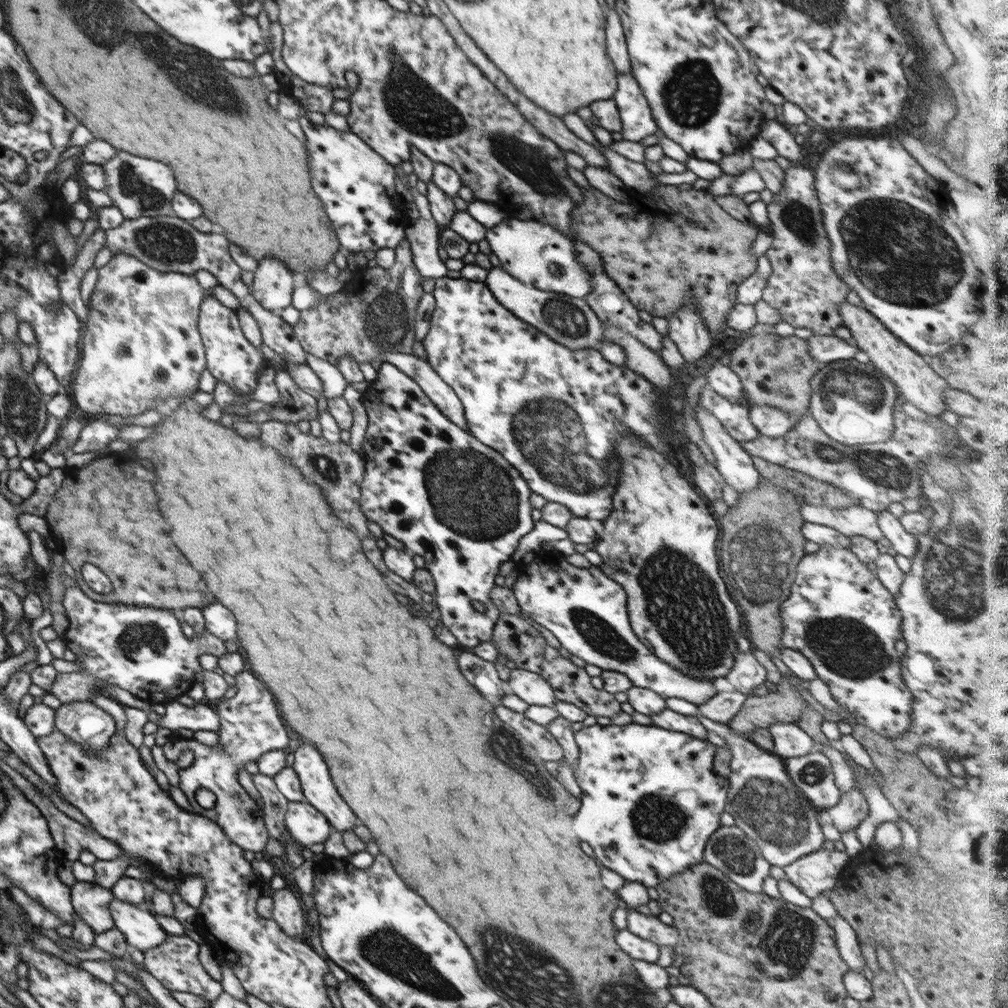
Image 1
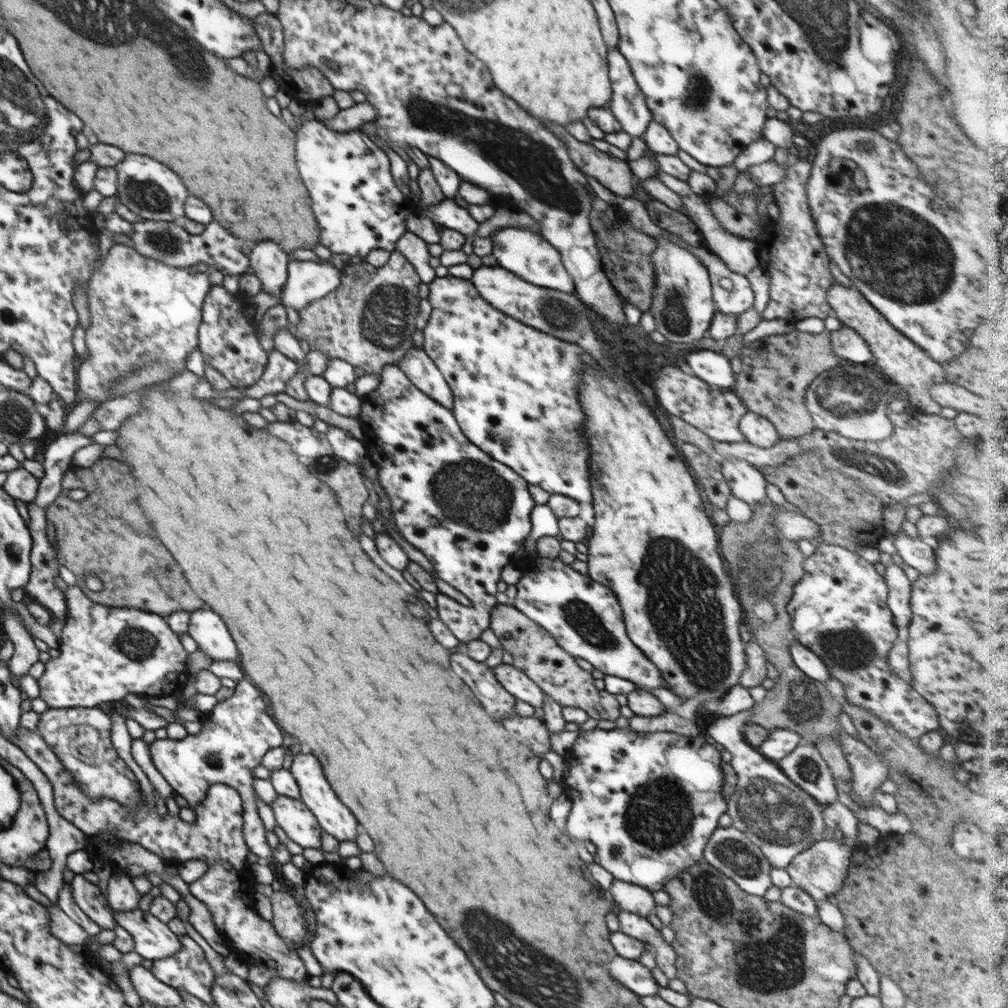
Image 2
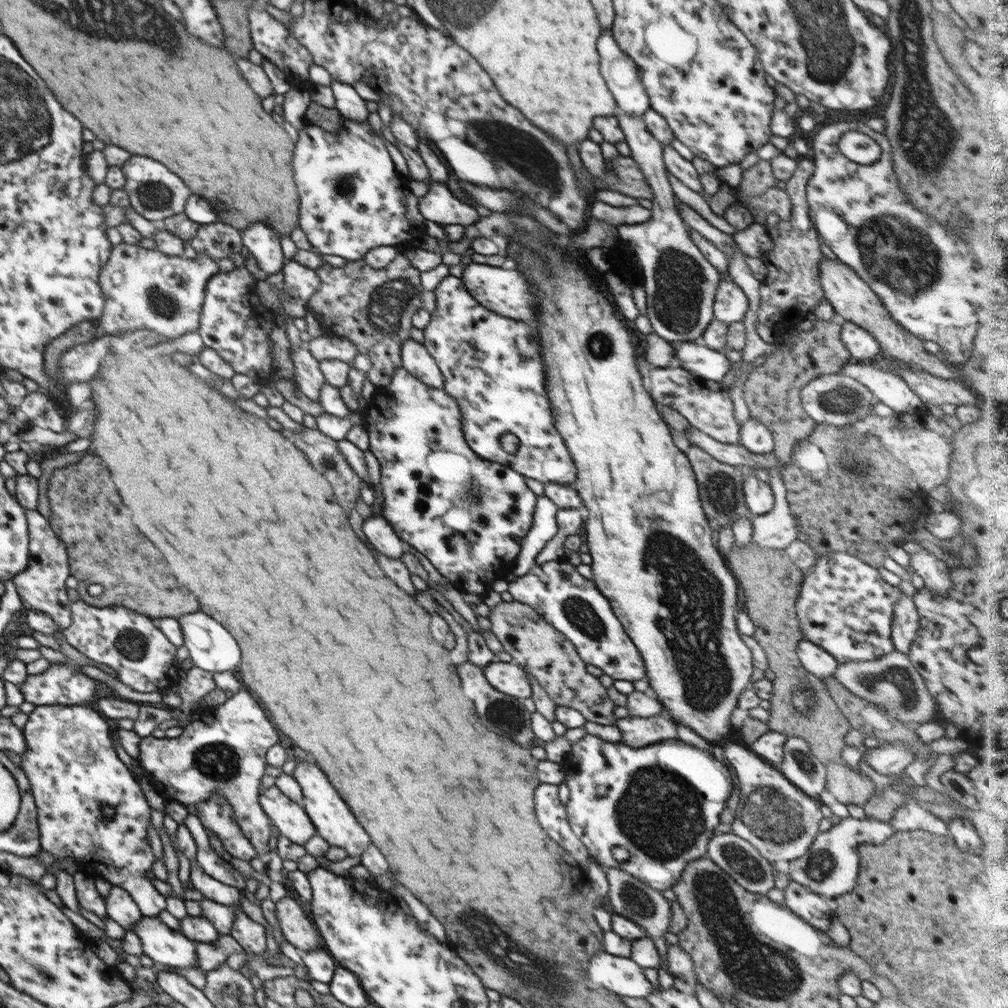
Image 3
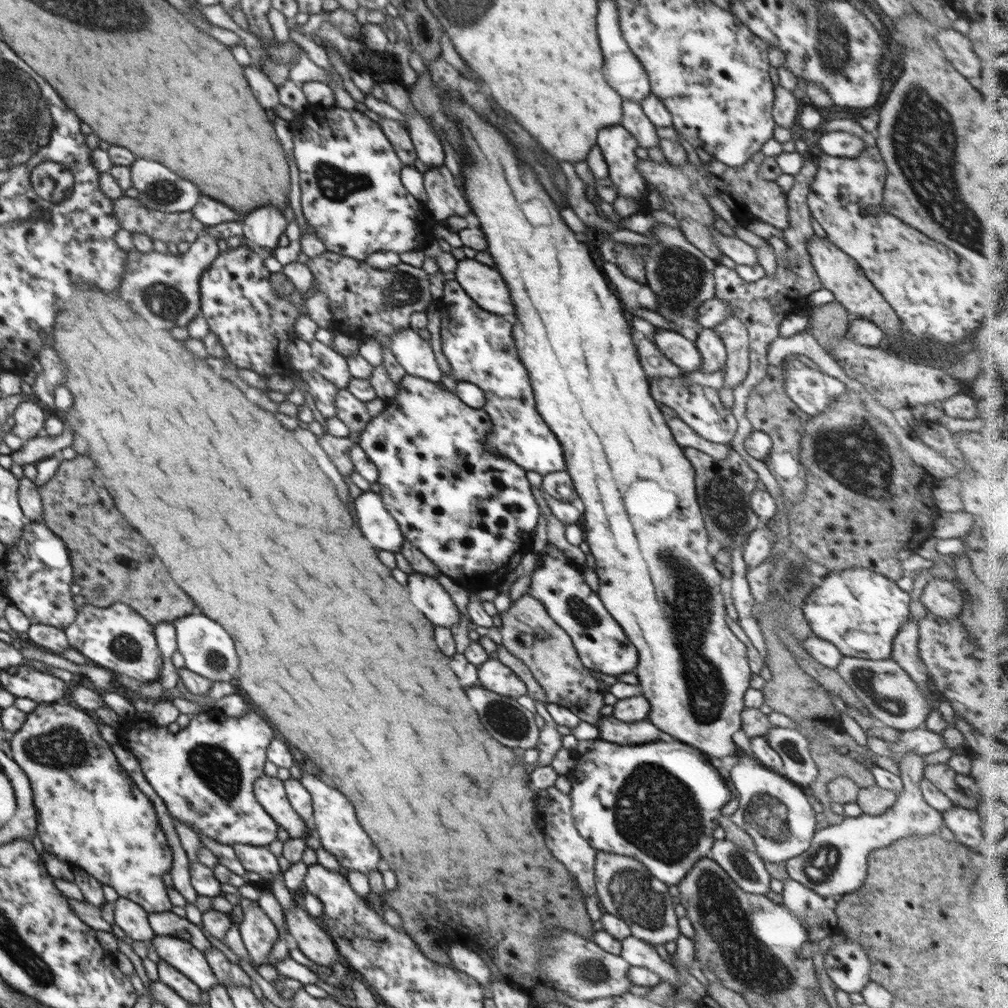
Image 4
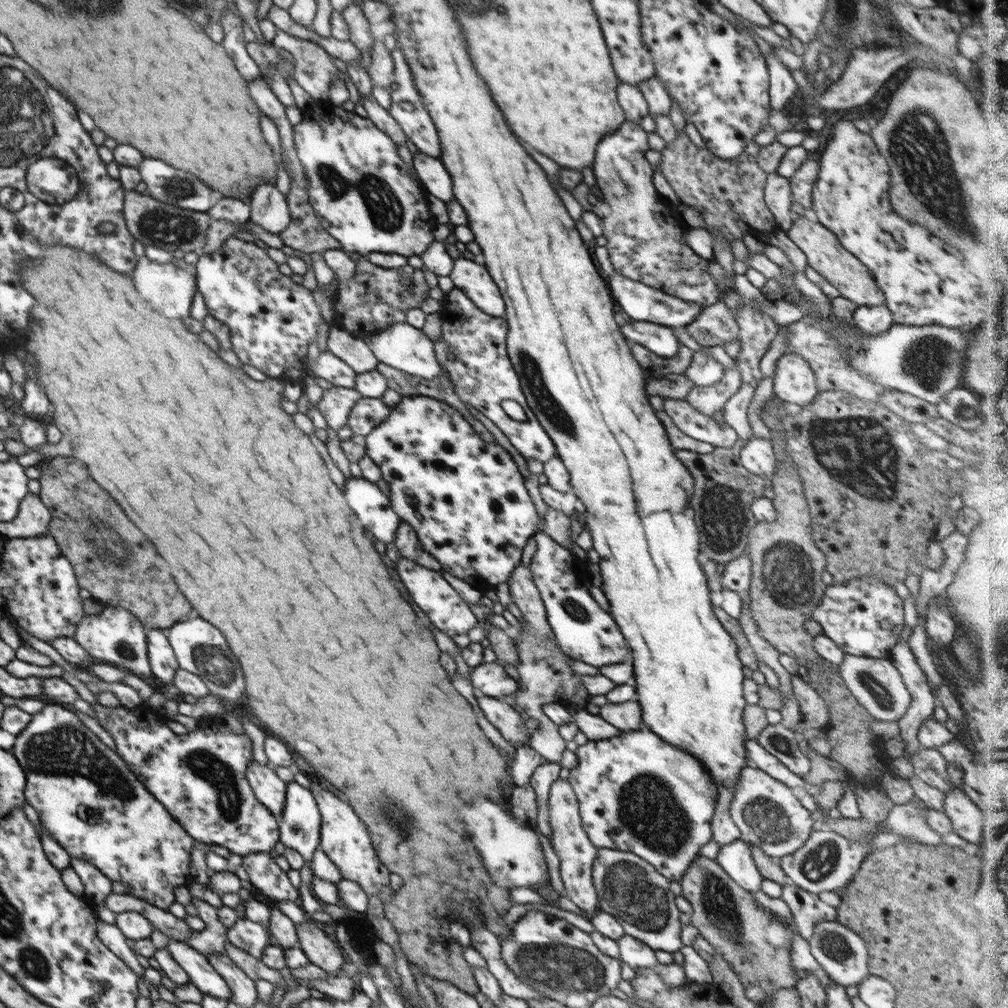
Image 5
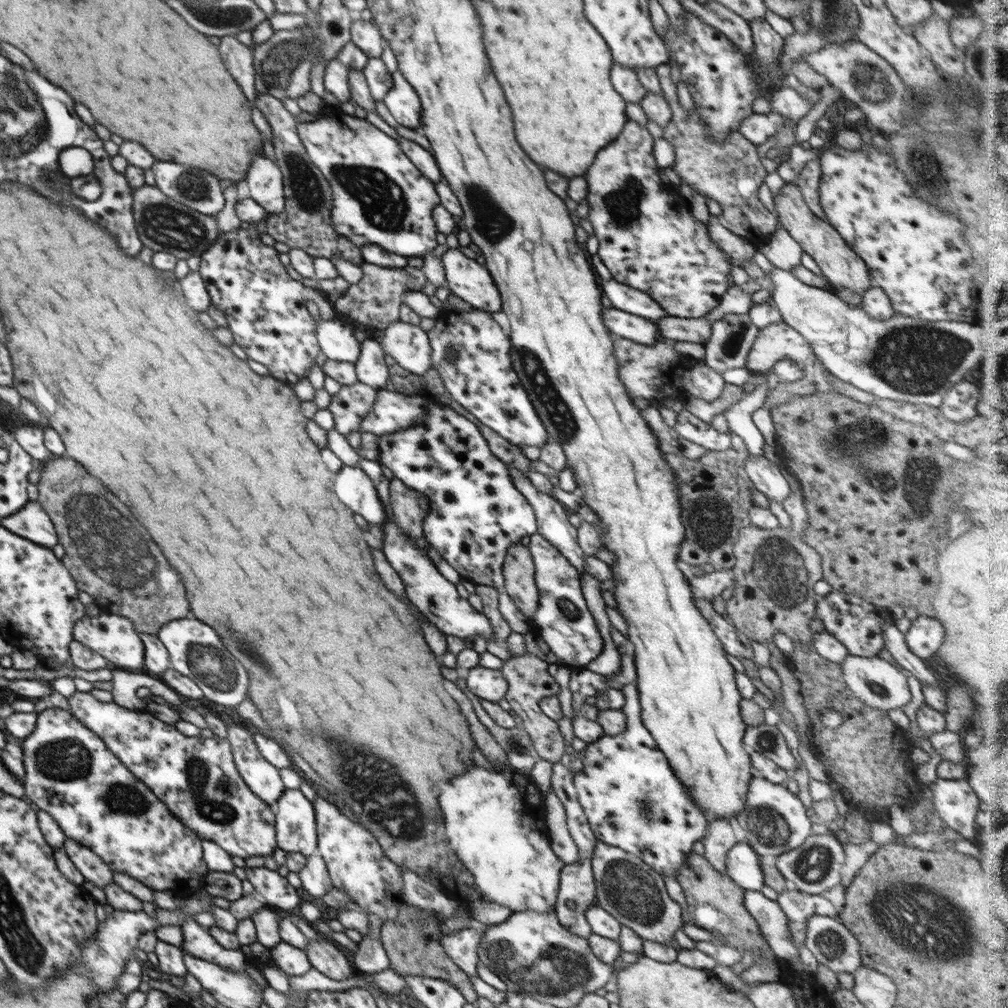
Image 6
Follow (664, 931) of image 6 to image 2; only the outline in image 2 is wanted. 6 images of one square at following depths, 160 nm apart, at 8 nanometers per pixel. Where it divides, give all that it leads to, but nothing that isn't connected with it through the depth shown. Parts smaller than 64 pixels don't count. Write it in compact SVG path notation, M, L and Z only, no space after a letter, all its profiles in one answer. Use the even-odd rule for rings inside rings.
M614 879L610 892L612 892L619 910L628 911L644 918L647 918L650 913L655 913L656 903L652 892L642 886Z

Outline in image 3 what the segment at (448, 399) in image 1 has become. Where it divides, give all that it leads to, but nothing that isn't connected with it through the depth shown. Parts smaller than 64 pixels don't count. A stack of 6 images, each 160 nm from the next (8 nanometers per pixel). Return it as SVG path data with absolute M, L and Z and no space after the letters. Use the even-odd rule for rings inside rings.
M412 339L405 340L401 348L402 368L420 382L432 388L443 388L444 377L426 347Z

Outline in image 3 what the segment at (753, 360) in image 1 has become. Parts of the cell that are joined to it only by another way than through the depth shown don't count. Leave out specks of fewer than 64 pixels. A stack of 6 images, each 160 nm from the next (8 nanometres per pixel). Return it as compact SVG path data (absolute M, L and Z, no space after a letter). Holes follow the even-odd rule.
M794 310L794 316L790 318L792 322L776 322L770 328L770 336L764 336L766 343L770 342L769 347L775 346L772 352L764 353L764 362L760 366L752 368L744 383L744 401L748 405L751 418L763 422L768 430L771 430L775 445L772 453L779 460L780 466L784 467L791 462L791 454L795 452L795 446L808 438L815 429L817 422L814 421L804 410L799 398L799 391L806 386L813 378L820 375L840 373L843 366L853 361L851 354L844 347L840 334L842 325L845 323L844 318L836 314L830 321L817 320L814 327L806 332L801 331L798 325L804 319L800 312Z

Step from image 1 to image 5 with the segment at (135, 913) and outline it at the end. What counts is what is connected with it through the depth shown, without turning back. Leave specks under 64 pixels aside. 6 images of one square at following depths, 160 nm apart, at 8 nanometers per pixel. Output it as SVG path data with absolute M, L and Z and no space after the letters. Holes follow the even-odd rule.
M183 941L170 942L166 948L172 958L185 970L189 982L200 992L230 1001L230 989L226 981L216 972L206 955Z

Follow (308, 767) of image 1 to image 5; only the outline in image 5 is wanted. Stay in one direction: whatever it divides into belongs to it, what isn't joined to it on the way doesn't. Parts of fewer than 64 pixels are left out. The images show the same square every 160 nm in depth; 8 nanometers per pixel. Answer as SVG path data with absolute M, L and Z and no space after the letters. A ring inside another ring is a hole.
M311 780L309 789L314 795L322 819L319 836L320 848L339 868L342 879L357 882L368 896L376 895L381 898L384 904L388 902L394 891L390 886L391 873L379 859L367 826L358 820L358 816L354 814L354 810L346 802L342 802L332 792L324 790L317 780Z

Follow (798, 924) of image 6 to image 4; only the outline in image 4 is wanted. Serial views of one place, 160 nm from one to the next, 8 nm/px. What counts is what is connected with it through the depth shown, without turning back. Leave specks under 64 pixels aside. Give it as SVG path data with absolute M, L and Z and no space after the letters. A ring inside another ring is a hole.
M787 879L783 884L783 905L804 920L812 942L818 942L837 931L836 913L834 909L826 907L825 897L793 879Z

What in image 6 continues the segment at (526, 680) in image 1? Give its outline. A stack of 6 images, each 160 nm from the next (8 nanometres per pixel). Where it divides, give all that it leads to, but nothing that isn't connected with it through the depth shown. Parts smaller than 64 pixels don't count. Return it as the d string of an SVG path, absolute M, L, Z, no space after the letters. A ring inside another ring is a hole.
M485 667L471 668L466 678L467 687L481 699L497 703L505 698L508 690L508 681L500 669Z

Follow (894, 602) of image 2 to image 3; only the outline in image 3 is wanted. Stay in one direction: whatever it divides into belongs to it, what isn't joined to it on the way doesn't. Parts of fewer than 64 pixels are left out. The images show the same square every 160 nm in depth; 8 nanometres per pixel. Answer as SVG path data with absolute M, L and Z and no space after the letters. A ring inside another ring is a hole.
M902 592L894 603L894 614L891 626L891 639L896 650L909 653L912 641L918 636L920 617L911 596Z

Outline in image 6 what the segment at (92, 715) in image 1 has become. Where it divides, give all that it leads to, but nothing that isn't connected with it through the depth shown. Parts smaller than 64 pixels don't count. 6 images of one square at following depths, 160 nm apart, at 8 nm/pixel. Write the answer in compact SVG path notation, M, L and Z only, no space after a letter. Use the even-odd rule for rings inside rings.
M52 707L42 712L37 713L37 721L34 730L24 738L22 741L22 749L24 749L23 764L25 767L25 776L23 779L23 787L25 790L25 798L28 802L32 802L38 806L40 810L44 810L50 814L52 818L60 825L62 832L82 846L89 848L95 852L108 866L113 870L113 873L125 873L128 877L132 877L144 884L148 888L157 890L158 892L171 891L172 894L180 896L191 896L204 891L206 874L210 872L209 868L203 859L203 846L202 839L190 830L179 818L160 801L149 788L140 779L136 778L134 774L120 761L108 748L95 732L92 732L84 723L81 723L74 715L68 710L58 707Z

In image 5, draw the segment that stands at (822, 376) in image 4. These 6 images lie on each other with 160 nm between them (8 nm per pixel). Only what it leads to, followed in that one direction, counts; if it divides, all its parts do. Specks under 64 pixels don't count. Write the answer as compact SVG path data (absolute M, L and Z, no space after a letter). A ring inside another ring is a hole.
M786 353L777 360L773 381L773 395L786 404L804 407L820 394L813 368L799 354Z

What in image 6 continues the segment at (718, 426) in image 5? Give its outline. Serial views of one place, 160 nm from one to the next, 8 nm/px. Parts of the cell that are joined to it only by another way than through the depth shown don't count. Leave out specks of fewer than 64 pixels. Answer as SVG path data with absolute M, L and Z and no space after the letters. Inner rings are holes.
M687 409L678 414L674 428L681 437L687 438L707 451L724 451L731 448L730 433L716 430L711 424L694 417Z

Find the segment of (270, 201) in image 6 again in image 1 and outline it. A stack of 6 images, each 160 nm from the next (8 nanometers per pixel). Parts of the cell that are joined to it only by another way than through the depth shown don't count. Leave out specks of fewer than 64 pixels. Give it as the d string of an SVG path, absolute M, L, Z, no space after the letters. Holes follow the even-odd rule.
M264 258L256 268L250 292L262 308L280 313L291 306L297 282L298 276L282 262L274 258Z

